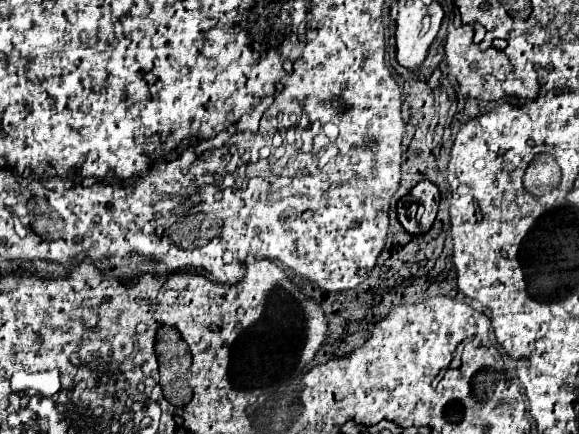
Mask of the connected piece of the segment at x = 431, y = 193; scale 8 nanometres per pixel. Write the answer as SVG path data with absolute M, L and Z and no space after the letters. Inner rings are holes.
M420 181L406 197L398 201L398 219L410 235L424 235L432 229L438 213L440 193L430 181Z

